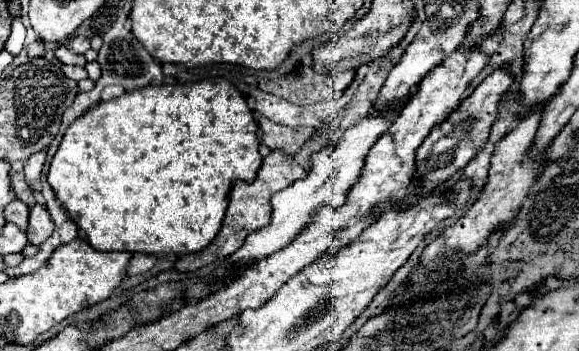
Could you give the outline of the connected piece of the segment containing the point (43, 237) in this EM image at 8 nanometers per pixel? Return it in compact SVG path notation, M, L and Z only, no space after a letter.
M35 205L29 213L29 227L27 227L27 239L31 245L41 245L45 243L51 233L53 233L55 225L51 221L51 215L47 213L45 207Z

